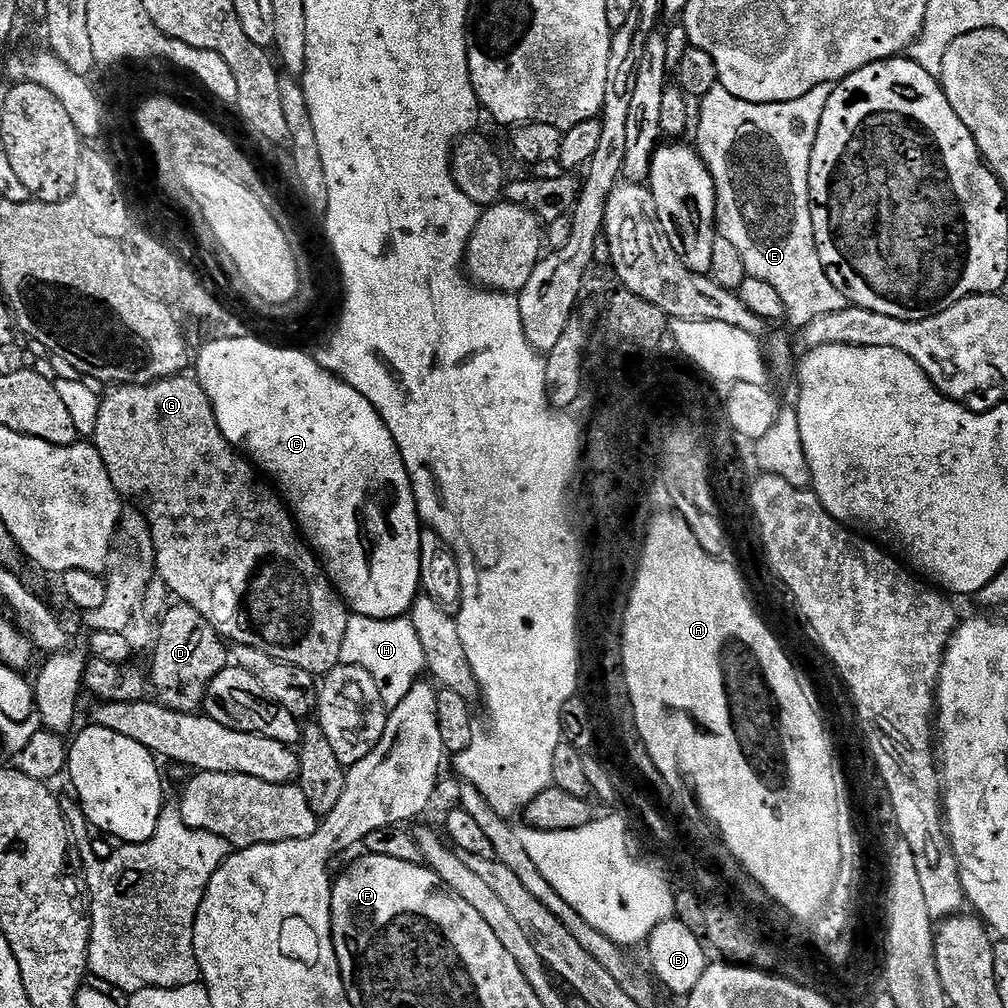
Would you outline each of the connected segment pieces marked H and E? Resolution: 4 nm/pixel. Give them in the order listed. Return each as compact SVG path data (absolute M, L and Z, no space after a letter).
M355 614L349 615L346 638L342 638L340 663L362 666L370 674L374 691L380 695L385 709L391 710L410 694L410 690L425 675L426 665L422 654L422 642L414 634L411 619L375 620Z
M823 84L814 86L810 94L802 94L802 98L794 98L790 102L755 104L734 98L734 94L718 86L699 101L700 121L694 124L694 147L704 159L716 187L718 235L727 238L738 254L742 254L742 262L746 262L749 277L738 289L742 302L754 314L769 322L780 319L785 312L790 323L803 326L846 306L844 296L834 282L830 282L818 258L812 203L808 197L810 154L814 150L814 138L818 138L822 110L826 110L832 90L833 85Z

